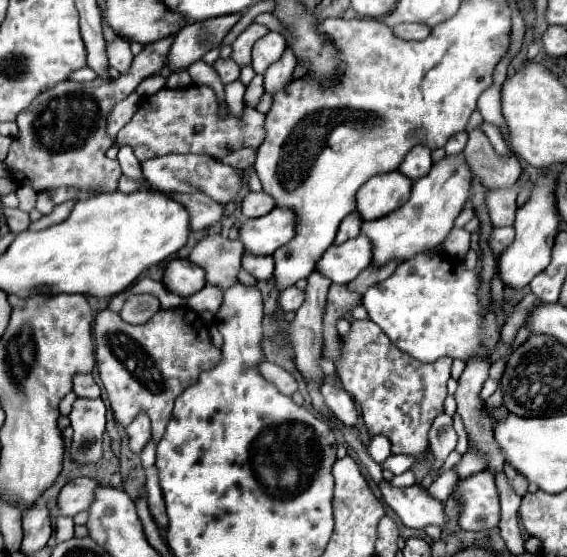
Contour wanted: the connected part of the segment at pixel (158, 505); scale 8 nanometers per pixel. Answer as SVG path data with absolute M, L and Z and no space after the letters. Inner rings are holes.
M151 470L147 476L147 502L149 502L149 510L151 516L155 518L155 522L159 526L167 526L167 512L165 512L165 500L159 488L159 478L157 478L157 470Z

